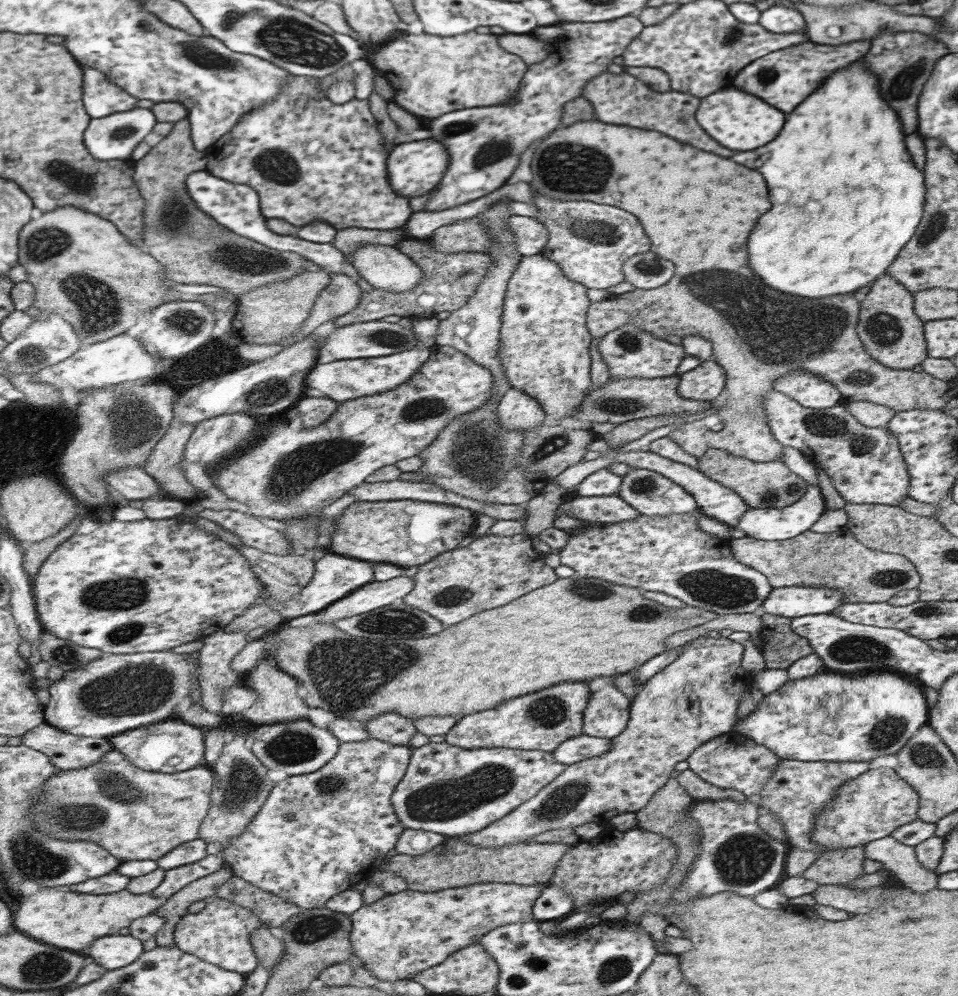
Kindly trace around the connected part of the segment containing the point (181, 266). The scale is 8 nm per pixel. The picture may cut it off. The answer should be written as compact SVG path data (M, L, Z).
M190 117L176 122L173 132L134 165L134 181L147 202L144 245L167 267L170 284L220 286L239 296L260 286L291 280L307 270L321 269L301 254L274 250L229 231L195 204L187 188L187 177L206 170L209 159L206 151L194 145L192 129Z

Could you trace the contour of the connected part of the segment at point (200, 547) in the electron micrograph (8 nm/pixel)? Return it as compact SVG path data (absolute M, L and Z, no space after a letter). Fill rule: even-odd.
M177 517L165 520L146 518L139 522L121 522L113 518L108 522L101 523L97 529L86 535L73 535L42 564L37 578L34 578L33 581L34 597L44 631L87 648L98 648L107 654L167 651L177 648L181 644L193 642L193 640L203 640L210 634L217 633L221 627L227 626L237 616L241 616L247 608L256 604L261 599L264 589L264 584L257 578L252 564L235 545L225 542L204 527L195 526L193 522L181 522L181 534L179 534Z

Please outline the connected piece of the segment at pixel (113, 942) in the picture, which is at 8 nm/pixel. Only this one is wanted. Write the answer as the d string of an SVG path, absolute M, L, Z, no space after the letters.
M132 934L99 938L99 942L87 950L87 954L108 971L134 965L145 952L142 940Z

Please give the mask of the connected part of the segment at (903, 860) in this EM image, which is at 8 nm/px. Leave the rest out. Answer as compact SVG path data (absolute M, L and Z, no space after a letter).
M890 835L866 843L861 847L862 858L877 860L900 880L902 886L915 893L927 892L937 886L937 875L925 870L916 859L913 847L905 846Z

